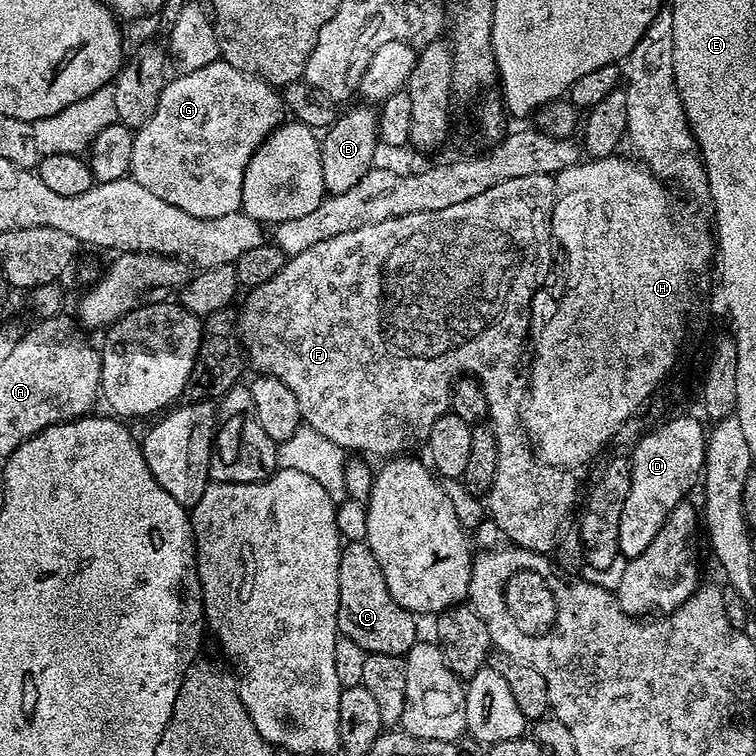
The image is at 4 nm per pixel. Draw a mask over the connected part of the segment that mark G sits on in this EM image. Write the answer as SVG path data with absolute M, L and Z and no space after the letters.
M222 58L210 62L210 66L202 66L202 70L173 77L164 85L162 98L158 98L158 110L154 110L154 118L135 129L131 179L146 186L150 194L158 194L162 202L176 206L196 218L212 219L239 212L242 178L250 158L268 135L285 123L286 109L281 93L273 85L230 66Z

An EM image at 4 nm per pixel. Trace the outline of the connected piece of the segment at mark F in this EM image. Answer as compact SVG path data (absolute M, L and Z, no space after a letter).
M529 174L527 178L510 178L506 182L498 182L498 186L490 186L490 190L482 190L482 194L476 195L474 198L466 198L466 202L458 202L454 206L446 206L446 210L434 210L433 212L415 212L414 214L406 214L398 218L390 218L386 222L374 222L370 226L358 226L358 230L346 230L346 234L338 234L338 238L326 238L322 242L314 242L314 246L310 246L306 250L302 250L302 254L297 256L289 256L285 259L284 265L280 272L269 281L262 282L261 285L253 287L248 297L244 300L244 305L238 308L236 318L236 335L240 338L240 345L244 347L246 353L246 364L249 369L253 368L253 373L262 376L273 376L282 382L286 382L286 386L290 386L290 391L293 392L294 398L298 398L298 410L300 411L301 421L307 427L318 430L318 434L323 434L324 437L330 438L330 442L334 442L339 448L343 448L352 454L363 454L365 457L373 458L372 456L380 456L379 458L392 458L397 454L407 453L408 448L416 448L425 443L430 434L430 430L434 426L434 422L440 416L445 415L449 411L450 401L452 399L452 384L461 374L467 374L473 377L477 384L480 385L486 398L486 406L488 407L488 420L490 426L494 430L494 438L498 442L498 474L494 474L494 486L486 493L486 501L488 500L487 515L496 524L500 531L501 537L509 545L517 548L525 548L531 552L548 554L557 547L558 541L561 539L560 531L564 528L564 523L568 520L568 515L572 512L572 507L577 507L578 496L576 500L576 480L571 471L567 468L555 468L549 464L541 462L535 451L530 447L528 434L524 430L524 421L522 413L524 410L524 402L528 395L528 377L530 375L530 336L528 340L528 327L532 324L532 299L536 296L536 287L543 282L548 276L548 271L552 268L552 248L554 252L554 237L552 235L552 211L556 205L556 177L555 175L547 176L546 174Z

